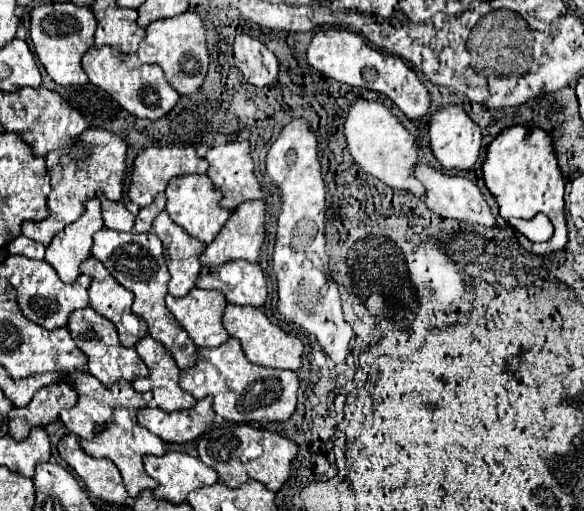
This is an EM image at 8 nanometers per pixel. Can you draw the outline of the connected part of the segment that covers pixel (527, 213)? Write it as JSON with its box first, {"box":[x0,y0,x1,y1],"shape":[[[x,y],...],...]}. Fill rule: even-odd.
{"box":[481,126,567,254],"shape":[[[509,126],[509,128],[505,128],[487,146],[487,156],[485,156],[481,170],[483,170],[485,186],[497,198],[499,214],[505,220],[509,220],[511,216],[531,220],[537,212],[545,214],[551,220],[551,224],[555,228],[553,236],[543,244],[521,244],[525,250],[529,250],[533,254],[549,254],[549,252],[555,252],[567,244],[567,224],[565,224],[565,212],[563,212],[563,176],[561,176],[561,170],[557,166],[557,156],[553,150],[551,134],[547,134],[545,130],[541,130],[537,126]]]}

